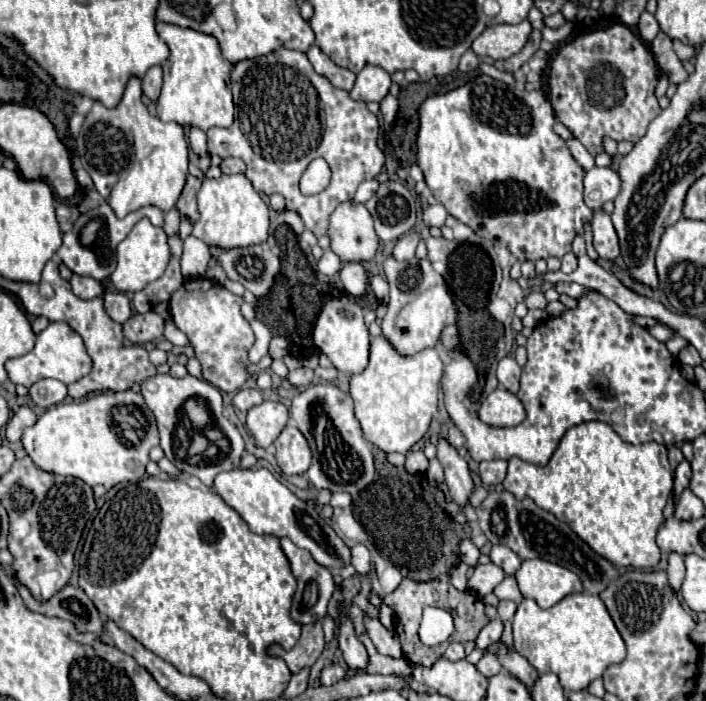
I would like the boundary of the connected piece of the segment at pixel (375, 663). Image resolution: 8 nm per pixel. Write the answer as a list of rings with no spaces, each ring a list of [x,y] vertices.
[[[360,634],[358,638],[362,640],[362,644],[366,646],[366,650],[370,654],[370,666],[364,672],[370,672],[370,674],[404,674],[404,676],[410,676],[414,672],[414,666],[406,658],[382,656],[372,648],[372,640],[366,634]]]

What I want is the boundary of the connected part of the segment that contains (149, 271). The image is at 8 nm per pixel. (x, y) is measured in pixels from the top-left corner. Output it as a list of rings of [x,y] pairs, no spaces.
[[[142,218],[140,222],[134,224],[132,232],[118,244],[116,260],[118,260],[118,266],[110,276],[112,286],[120,292],[142,290],[146,284],[158,280],[170,262],[170,246],[168,246],[166,232],[160,226],[154,226],[148,218]]]

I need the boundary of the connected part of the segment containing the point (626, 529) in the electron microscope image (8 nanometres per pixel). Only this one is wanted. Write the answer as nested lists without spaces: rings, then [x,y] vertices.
[[[584,422],[564,434],[560,446],[544,468],[524,462],[520,458],[510,458],[504,490],[512,492],[516,500],[532,498],[538,508],[554,514],[560,522],[566,522],[596,554],[612,560],[612,564],[632,568],[654,568],[660,562],[656,532],[662,526],[662,512],[672,492],[672,468],[668,464],[666,454],[668,452],[664,444],[646,442],[634,446],[630,442],[624,442],[604,422]]]

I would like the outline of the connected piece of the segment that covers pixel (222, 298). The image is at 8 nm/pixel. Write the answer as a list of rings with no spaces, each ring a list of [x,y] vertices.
[[[208,278],[186,280],[170,298],[170,314],[174,324],[188,336],[196,358],[202,364],[202,376],[222,392],[240,390],[250,376],[248,350],[254,344],[254,332],[240,314],[242,298],[228,292],[222,284]]]

